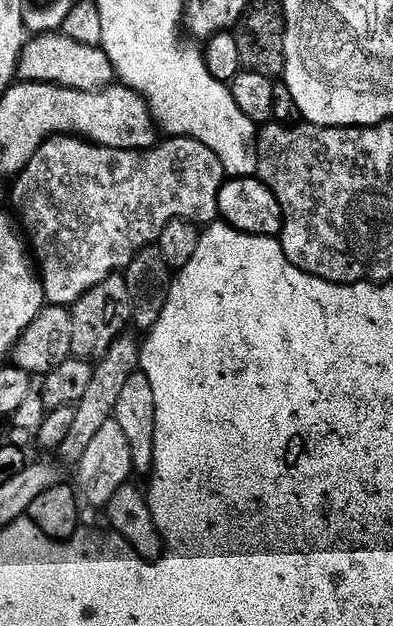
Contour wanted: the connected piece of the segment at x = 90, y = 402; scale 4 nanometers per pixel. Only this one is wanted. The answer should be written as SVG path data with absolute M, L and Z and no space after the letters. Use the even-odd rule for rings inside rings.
M119 338L118 342L110 348L109 355L105 359L97 360L94 368L92 383L85 390L84 397L81 397L74 407L74 420L68 437L58 446L57 458L71 459L77 461L84 457L84 449L88 449L89 443L94 440L96 433L108 421L113 419L116 401L120 401L120 393L124 385L128 385L128 377L132 377L139 370L142 361L142 348L139 340Z

